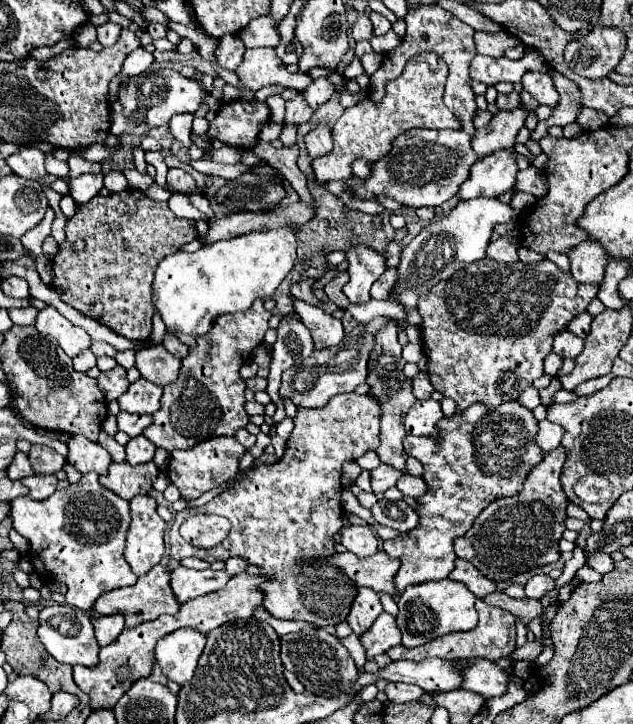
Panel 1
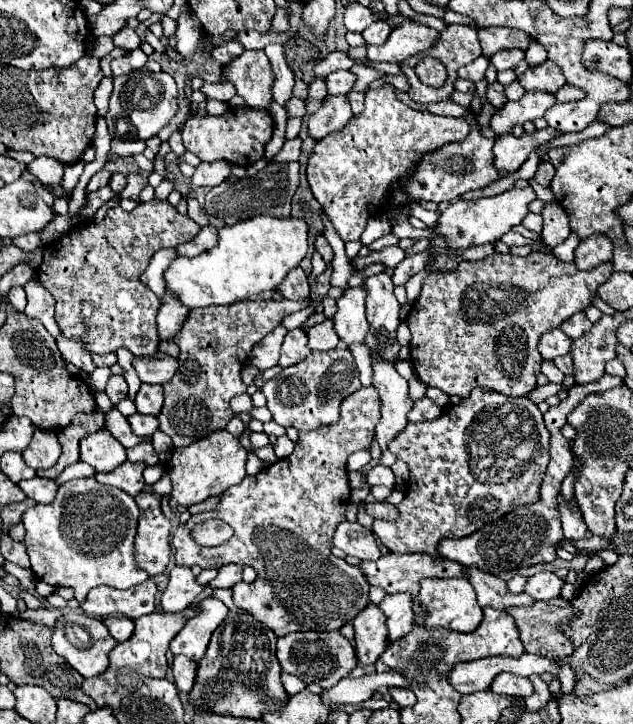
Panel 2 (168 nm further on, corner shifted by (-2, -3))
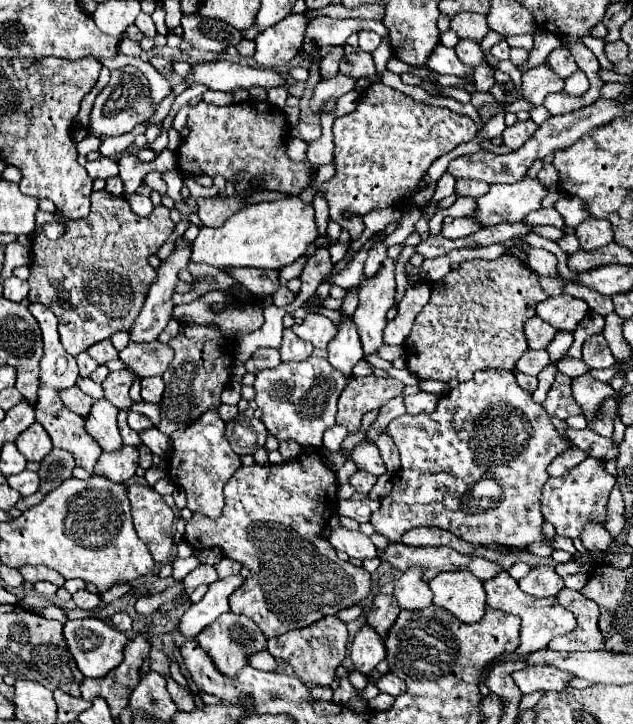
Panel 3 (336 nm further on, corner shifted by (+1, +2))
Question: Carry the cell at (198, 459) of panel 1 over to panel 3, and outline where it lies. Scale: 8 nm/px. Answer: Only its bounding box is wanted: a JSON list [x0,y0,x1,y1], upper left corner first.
[168,409,242,517]

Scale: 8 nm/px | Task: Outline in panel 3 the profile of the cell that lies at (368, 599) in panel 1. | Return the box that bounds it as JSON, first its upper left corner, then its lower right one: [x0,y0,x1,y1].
[350,625,386,679]

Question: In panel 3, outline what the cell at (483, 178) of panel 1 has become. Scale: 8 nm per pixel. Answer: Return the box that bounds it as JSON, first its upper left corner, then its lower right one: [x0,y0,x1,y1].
[502,119,538,149]

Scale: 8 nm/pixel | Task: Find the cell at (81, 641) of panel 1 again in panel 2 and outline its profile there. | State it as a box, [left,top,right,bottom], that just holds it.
[51,612,117,678]

